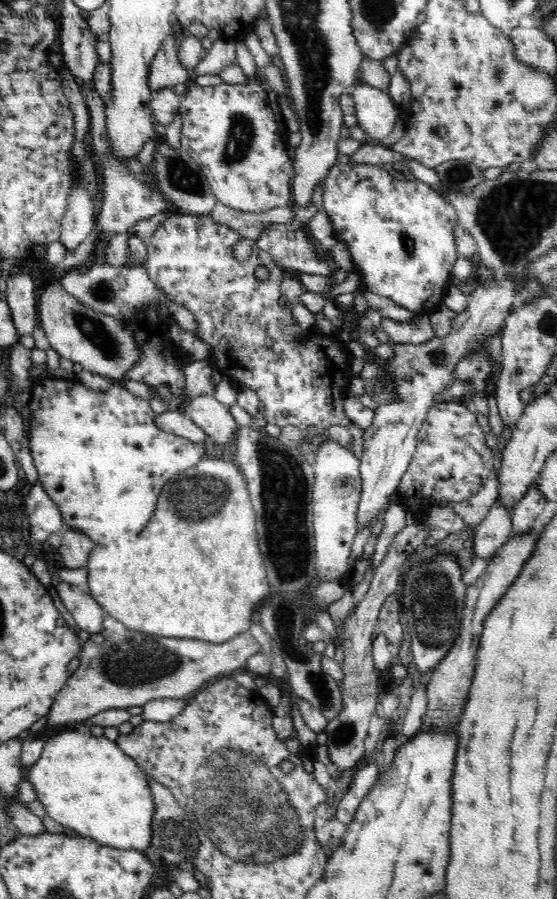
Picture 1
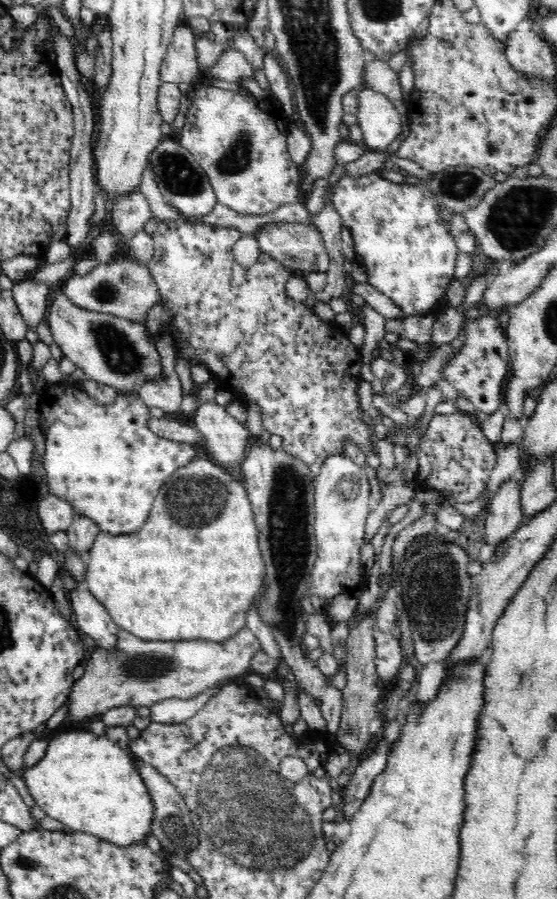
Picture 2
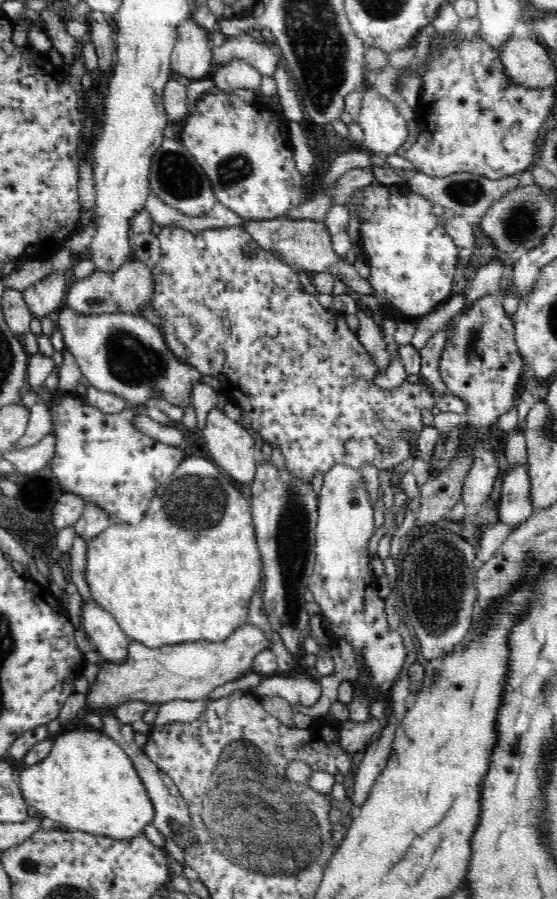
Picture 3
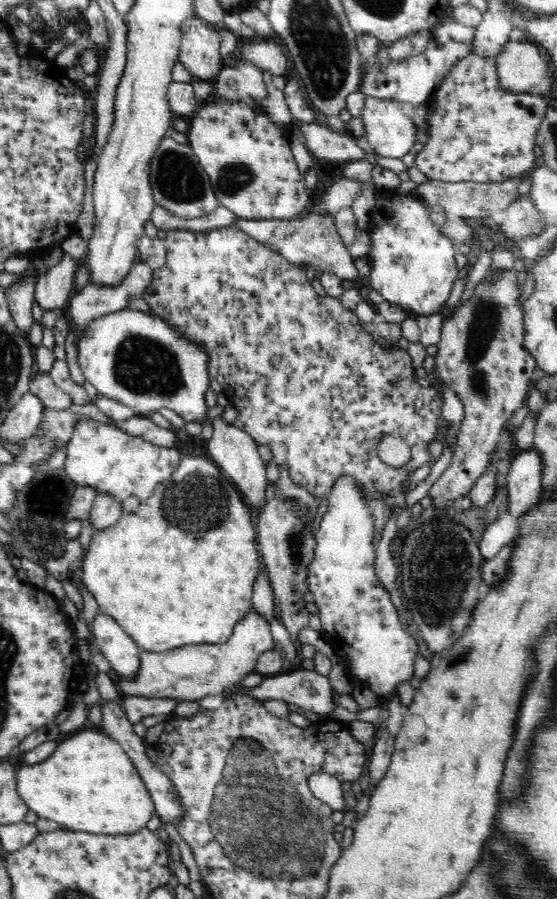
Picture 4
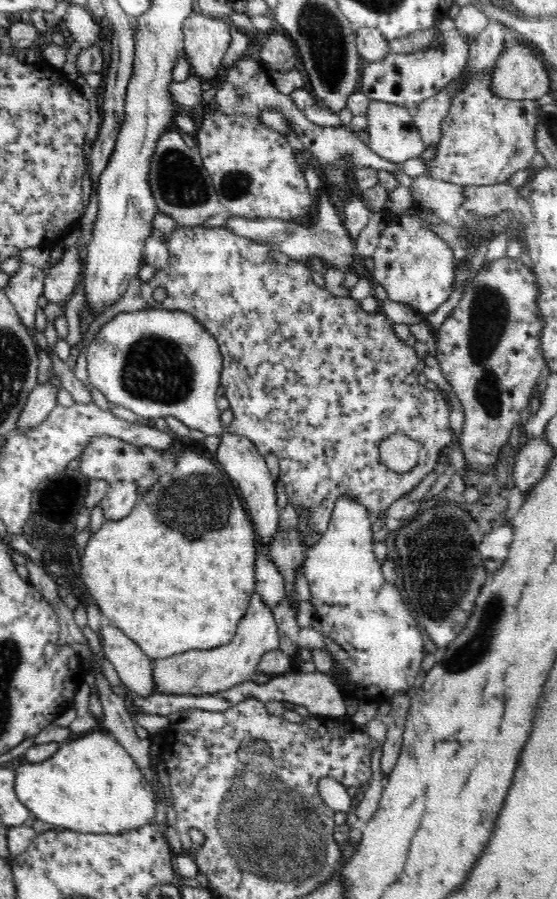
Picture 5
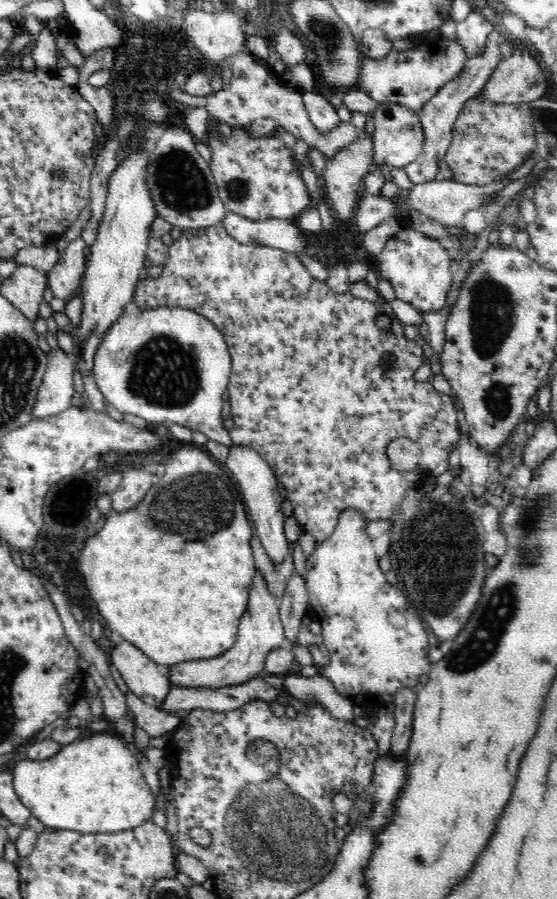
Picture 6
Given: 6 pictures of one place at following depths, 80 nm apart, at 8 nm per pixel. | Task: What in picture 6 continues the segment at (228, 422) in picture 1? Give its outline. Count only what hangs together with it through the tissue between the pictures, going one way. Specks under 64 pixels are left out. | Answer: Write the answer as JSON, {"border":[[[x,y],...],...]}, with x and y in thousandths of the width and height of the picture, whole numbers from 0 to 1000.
{"border":[[[417,494],[411,498],[408,513],[402,515],[424,533],[434,546],[436,558],[443,566],[449,581],[456,583],[460,595],[470,608],[492,628],[510,625],[521,612],[510,594],[512,575],[506,571],[506,552],[499,546],[499,536],[485,517],[458,502],[433,494]]]}

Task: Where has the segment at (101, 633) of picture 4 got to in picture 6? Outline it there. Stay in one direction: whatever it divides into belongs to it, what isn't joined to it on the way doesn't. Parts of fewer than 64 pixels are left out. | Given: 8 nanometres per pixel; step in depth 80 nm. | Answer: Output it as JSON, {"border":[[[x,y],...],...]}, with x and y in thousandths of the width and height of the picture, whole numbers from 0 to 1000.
{"border":[[[230,713],[201,722],[196,731],[233,769],[269,785],[282,789],[291,785],[291,779],[307,766],[293,743]]]}

